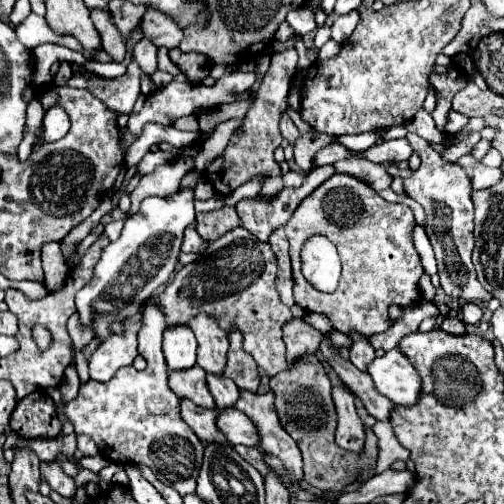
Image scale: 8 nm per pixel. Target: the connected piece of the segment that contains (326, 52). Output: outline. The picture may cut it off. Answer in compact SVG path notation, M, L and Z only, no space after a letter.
M327 41L321 49L319 49L319 59L325 61L325 59L331 59L331 57L337 57L341 51L341 45L335 43L335 41Z

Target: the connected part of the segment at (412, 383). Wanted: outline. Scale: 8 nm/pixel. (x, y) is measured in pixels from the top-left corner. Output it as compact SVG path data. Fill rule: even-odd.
M391 349L383 357L375 357L369 363L367 373L371 375L377 391L395 405L413 405L419 399L421 377L399 349Z

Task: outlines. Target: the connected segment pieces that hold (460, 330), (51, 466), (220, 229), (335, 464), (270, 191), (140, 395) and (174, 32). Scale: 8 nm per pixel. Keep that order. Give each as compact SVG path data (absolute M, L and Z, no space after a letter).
M445 317L445 321L441 323L441 329L453 335L463 335L465 333L465 325L459 317Z
M43 461L41 463L41 477L59 495L63 495L63 497L73 497L75 495L75 483L73 483L73 479L63 473L63 469L59 467L59 463L55 463L55 461L49 461L49 463Z
M223 207L219 211L197 213L197 233L207 241L215 241L223 237L227 231L231 231L237 225L239 225L239 217L235 207Z
M303 355L293 361L285 371L277 373L269 381L271 391L275 393L275 409L281 419L281 427L295 439L303 455L303 473L305 481L321 491L343 491L351 485L361 471L373 471L377 465L377 437L365 427L365 447L363 451L345 451L337 447L333 435L337 427L337 411L331 397L331 381L325 367L315 355Z
M285 49L285 51L271 55L271 67L263 79L259 91L255 93L255 103L251 105L251 109L247 111L247 115L243 119L243 125L241 125L243 135L231 137L223 155L207 165L207 171L205 171L207 179L213 183L213 187L219 195L229 195L233 189L247 183L255 175L267 177L263 183L261 195L271 197L283 187L281 169L273 159L273 151L283 141L283 137L279 133L279 115L287 109L287 91L291 87L295 71L297 71L297 51L295 49Z
M147 303L143 309L143 323L139 331L139 353L147 359L147 367L137 373L115 373L111 381L99 383L99 381L87 381L81 383L77 399L69 401L65 405L67 417L73 421L77 435L89 435L97 447L99 453L115 463L133 463L133 465L145 465L149 467L159 481L173 487L179 495L195 493L195 479L199 475L201 457L203 457L203 443L197 439L193 429L181 419L179 415L179 399L167 385L167 363L163 359L161 351L161 335L167 327L165 313L155 307L155 303Z
M147 9L147 13L141 19L141 27L143 27L143 33L151 37L151 41L157 47L171 49L171 47L177 47L183 39L183 29L177 27L177 23L169 15L157 9Z

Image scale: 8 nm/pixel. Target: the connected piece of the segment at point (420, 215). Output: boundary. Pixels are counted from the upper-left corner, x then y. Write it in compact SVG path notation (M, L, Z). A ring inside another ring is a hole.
M353 155L353 159L343 159L341 163L335 163L333 165L337 173L347 173L347 175L353 175L357 179L363 179L367 183L371 183L375 187L375 191L387 199L387 201L393 201L393 203L405 203L409 205L413 211L415 211L415 219L419 225L425 225L425 213L421 209L421 205L417 205L413 199L409 197L399 197L393 189L391 189L391 175L387 173L385 165L379 165L379 163L373 163L369 159L361 159L361 155Z

